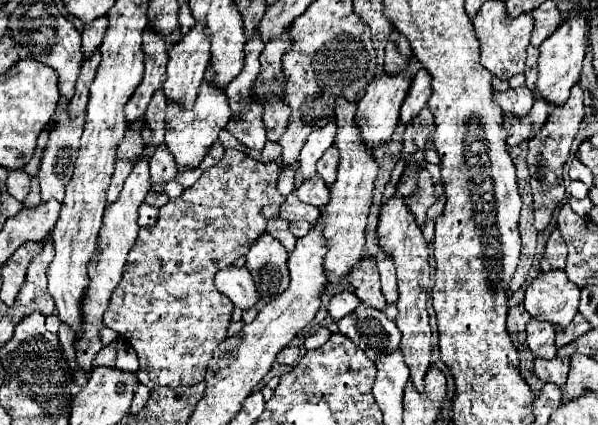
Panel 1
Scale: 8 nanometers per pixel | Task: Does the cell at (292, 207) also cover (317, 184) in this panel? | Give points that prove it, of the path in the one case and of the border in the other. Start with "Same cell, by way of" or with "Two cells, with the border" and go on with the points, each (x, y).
Two cells, with the border (295, 191), (300, 201), (321, 208)

